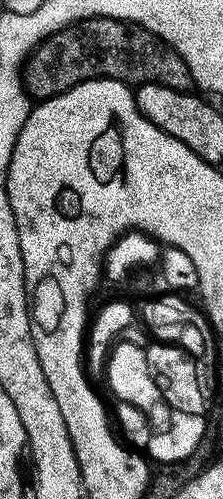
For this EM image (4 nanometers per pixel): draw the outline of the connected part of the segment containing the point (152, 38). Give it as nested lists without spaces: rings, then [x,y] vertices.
[[[86,19],[83,23],[76,23],[74,27],[67,27],[58,31],[50,39],[38,47],[25,63],[25,86],[27,94],[32,100],[55,99],[66,91],[72,91],[77,85],[87,83],[91,79],[118,79],[132,89],[138,89],[146,83],[160,83],[174,91],[190,92],[195,87],[189,65],[165,40],[159,39],[144,27],[136,23],[125,23],[122,19]]]

